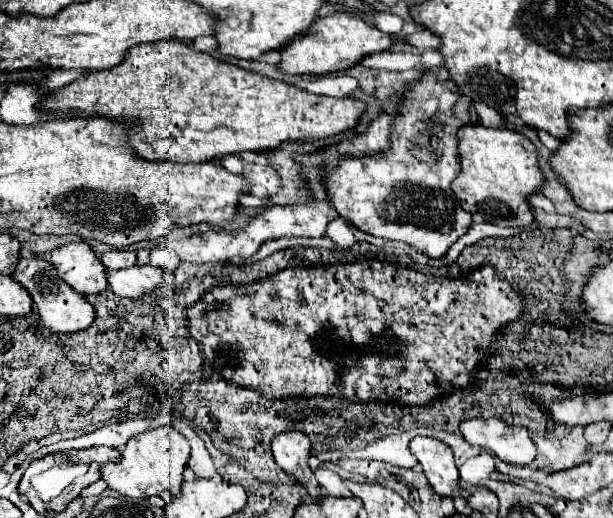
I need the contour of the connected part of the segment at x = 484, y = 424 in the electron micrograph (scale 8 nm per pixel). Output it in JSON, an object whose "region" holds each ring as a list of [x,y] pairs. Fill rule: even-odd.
{"region":[[[467,419],[459,425],[469,445],[493,451],[501,461],[527,465],[535,459],[535,445],[523,427],[513,427],[501,419]]]}

